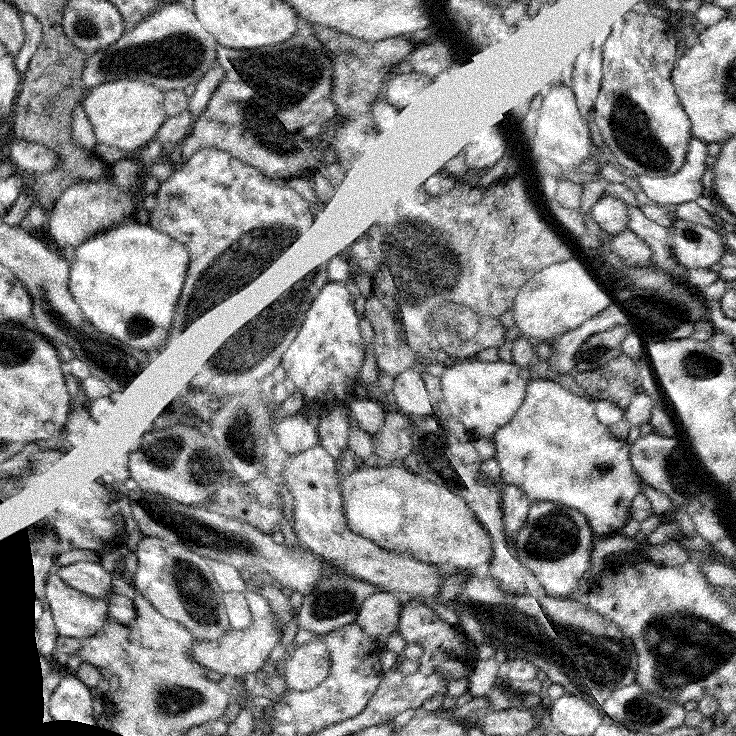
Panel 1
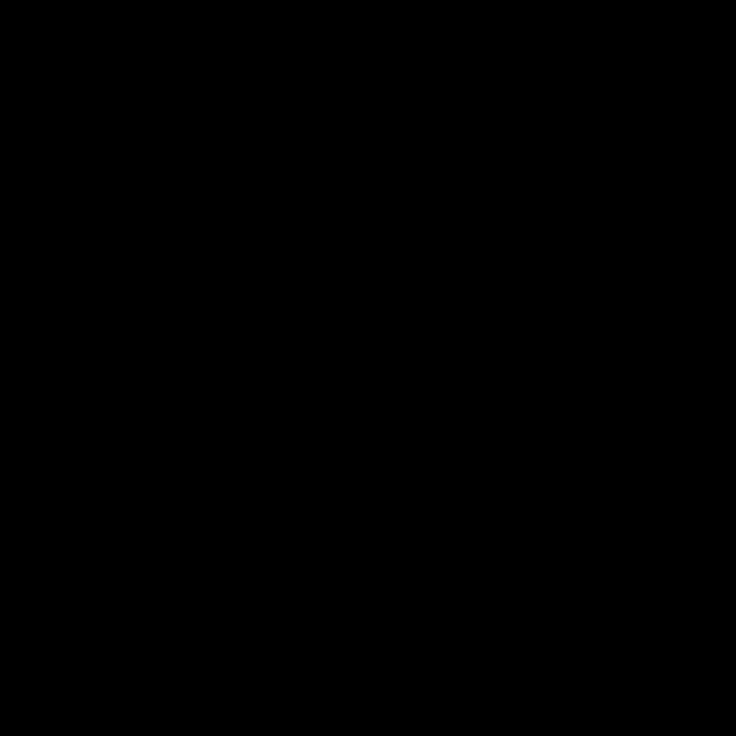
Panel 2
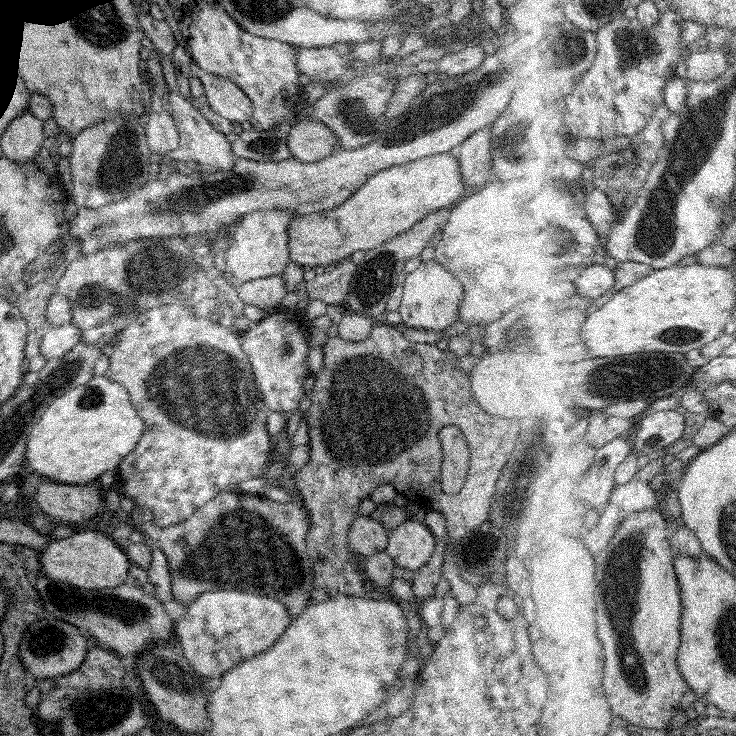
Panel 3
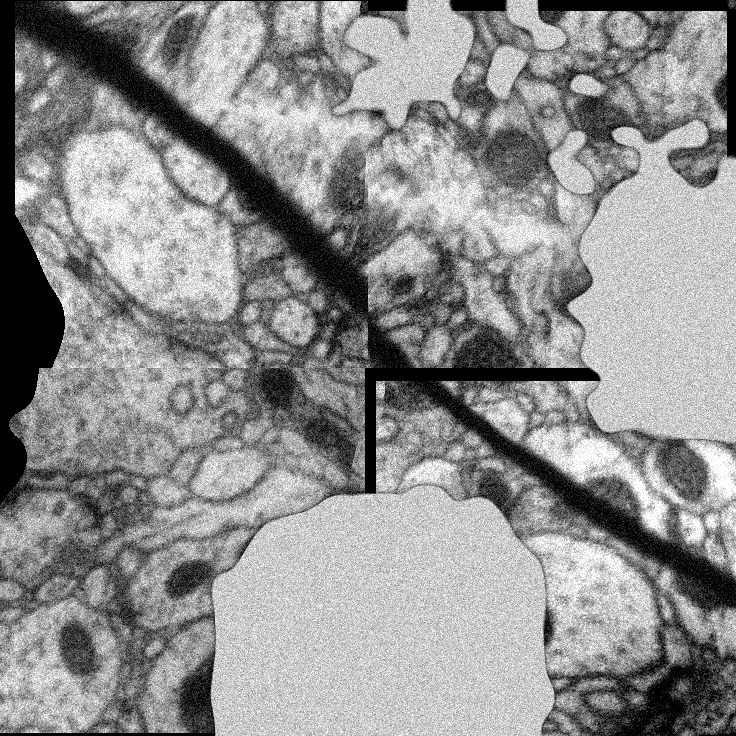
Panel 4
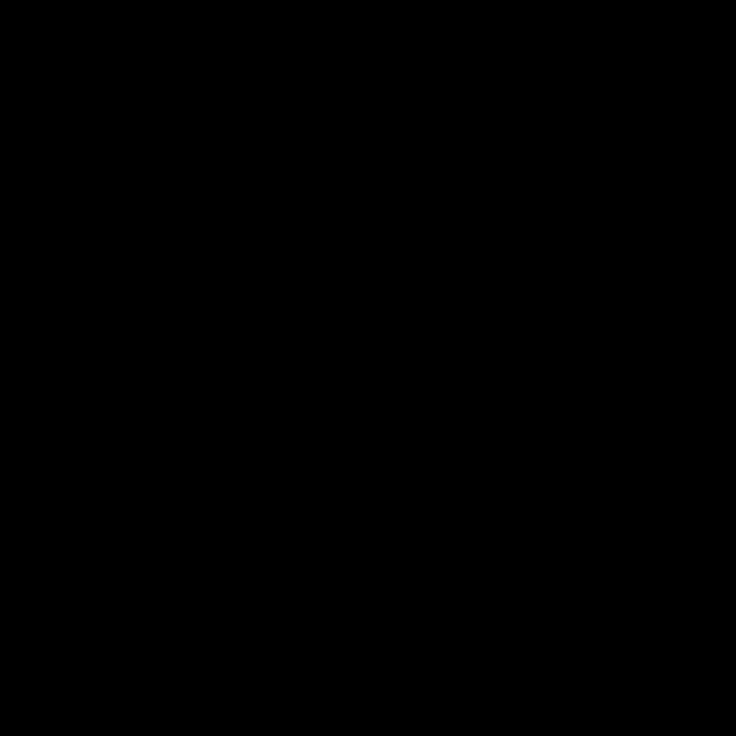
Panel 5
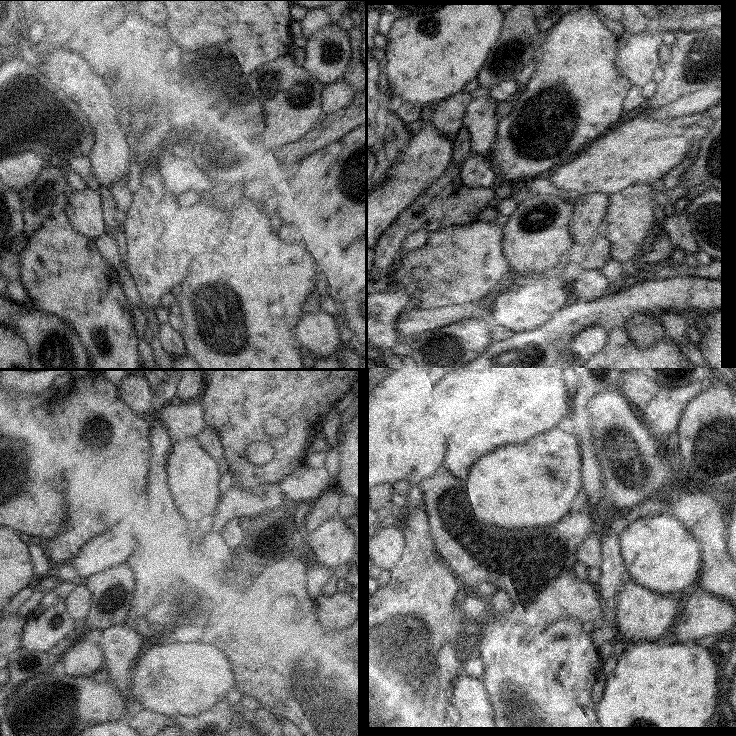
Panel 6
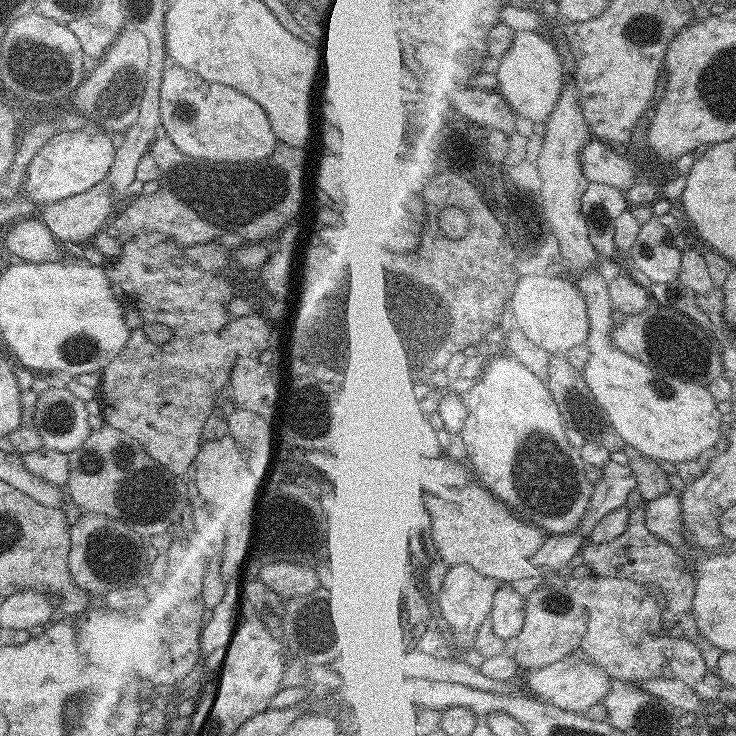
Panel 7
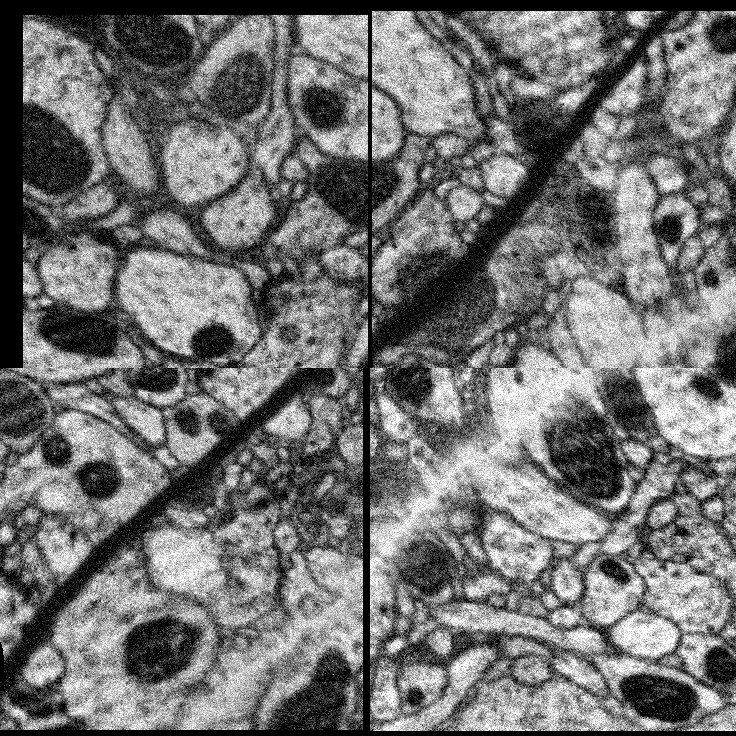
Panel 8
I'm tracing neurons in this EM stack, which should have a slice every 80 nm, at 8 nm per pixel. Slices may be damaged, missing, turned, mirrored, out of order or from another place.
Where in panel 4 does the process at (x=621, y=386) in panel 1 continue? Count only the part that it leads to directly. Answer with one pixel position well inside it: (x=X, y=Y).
(x=547, y=507)

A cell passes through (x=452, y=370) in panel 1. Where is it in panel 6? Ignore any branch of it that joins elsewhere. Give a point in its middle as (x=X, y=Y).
(x=638, y=57)

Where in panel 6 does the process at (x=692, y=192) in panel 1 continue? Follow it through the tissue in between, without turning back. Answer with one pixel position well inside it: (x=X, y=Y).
(x=110, y=548)

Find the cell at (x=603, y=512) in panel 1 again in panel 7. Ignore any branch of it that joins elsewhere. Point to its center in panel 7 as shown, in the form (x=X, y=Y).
(x=516, y=435)

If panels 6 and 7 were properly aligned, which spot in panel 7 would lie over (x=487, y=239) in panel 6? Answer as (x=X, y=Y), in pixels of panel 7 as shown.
(x=585, y=594)

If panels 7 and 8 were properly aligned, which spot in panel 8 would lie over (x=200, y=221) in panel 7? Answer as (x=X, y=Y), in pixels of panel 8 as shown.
(x=345, y=221)

